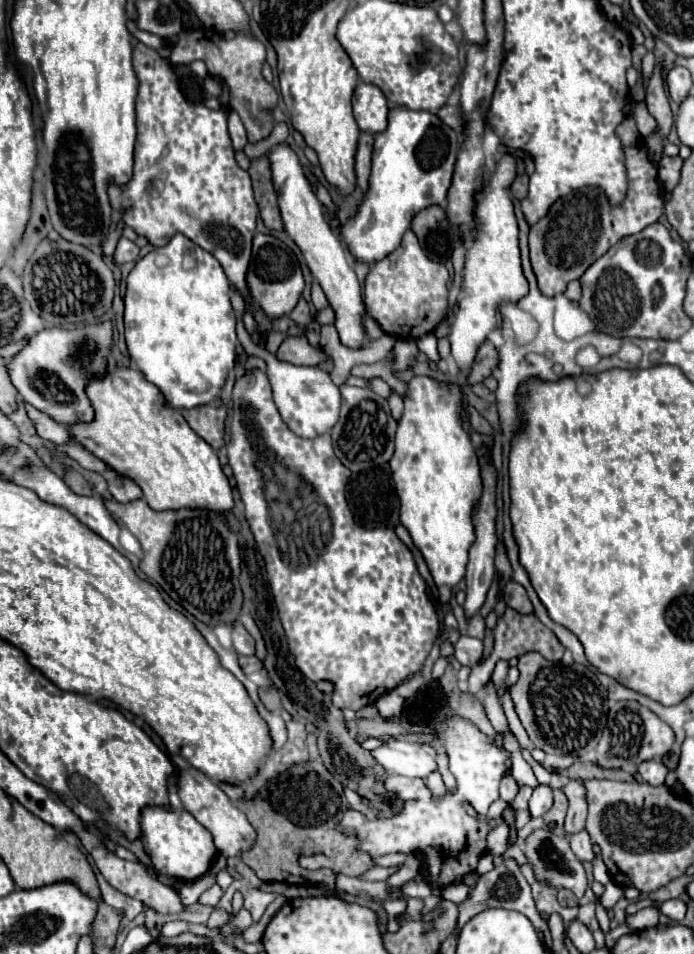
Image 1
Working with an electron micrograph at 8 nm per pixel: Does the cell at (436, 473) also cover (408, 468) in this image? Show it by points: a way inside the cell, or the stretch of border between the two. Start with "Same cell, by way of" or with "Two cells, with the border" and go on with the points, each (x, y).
Same cell, by way of (422, 467)

